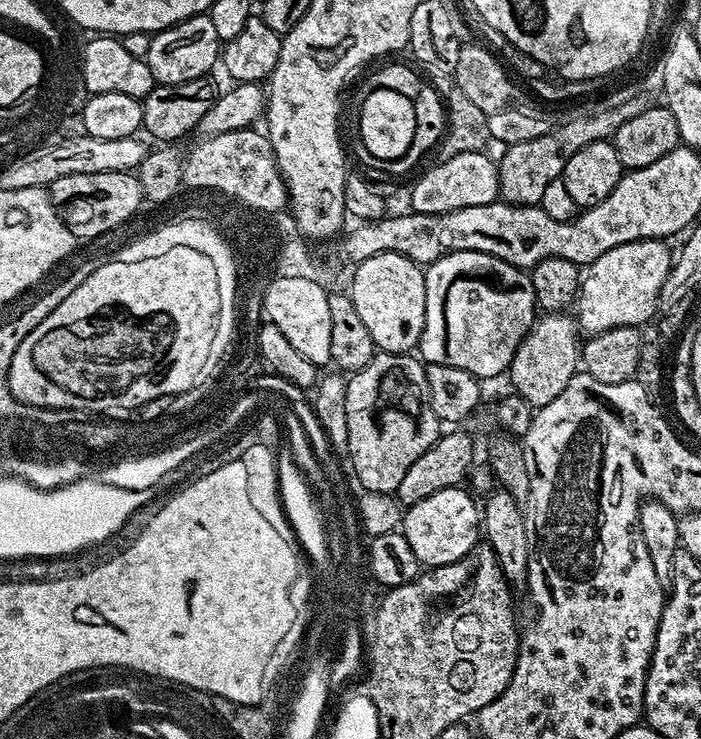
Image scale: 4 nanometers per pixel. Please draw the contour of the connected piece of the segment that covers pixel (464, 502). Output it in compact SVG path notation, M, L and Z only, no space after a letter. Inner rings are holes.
M457 486L438 490L438 494L430 494L430 498L422 498L422 502L407 505L403 513L402 531L406 542L410 542L410 550L414 550L414 558L425 569L438 566L450 566L450 562L458 562L470 554L470 550L482 536L482 512L472 501L473 493L467 487Z

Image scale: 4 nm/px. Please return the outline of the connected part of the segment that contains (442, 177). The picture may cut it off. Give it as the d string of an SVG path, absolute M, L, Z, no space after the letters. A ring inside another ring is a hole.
M487 151L457 154L442 162L433 163L433 168L412 188L411 211L426 214L442 214L466 206L486 206L497 203L500 196L500 170L495 159L487 156Z

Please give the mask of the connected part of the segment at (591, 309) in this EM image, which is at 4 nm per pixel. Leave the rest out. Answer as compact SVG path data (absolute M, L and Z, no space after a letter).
M664 240L626 242L606 250L606 254L583 269L580 295L574 305L581 333L595 334L618 326L644 326L652 315L657 315L659 291L674 263L673 253L668 253L666 245Z

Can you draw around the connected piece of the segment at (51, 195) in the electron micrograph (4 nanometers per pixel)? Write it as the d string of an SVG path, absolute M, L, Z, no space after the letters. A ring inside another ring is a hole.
M107 172L106 174L66 174L46 188L48 199L65 224L74 229L77 241L104 236L124 224L142 205L140 181L132 172Z

